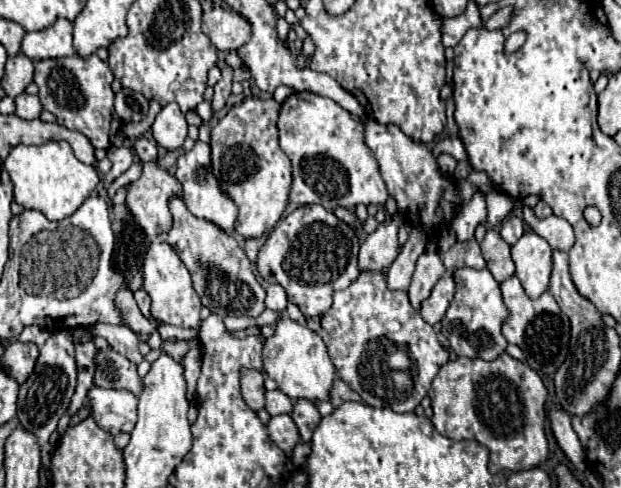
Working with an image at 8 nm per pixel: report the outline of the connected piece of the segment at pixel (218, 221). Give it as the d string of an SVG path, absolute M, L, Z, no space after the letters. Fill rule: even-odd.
M195 141L191 151L179 155L177 157L177 173L175 173L175 177L183 185L181 197L183 197L183 201L187 205L187 209L193 215L205 217L207 221L213 221L223 231L231 231L233 229L233 223L237 219L237 205L219 189L217 179L211 173L211 149L209 149L209 143Z

